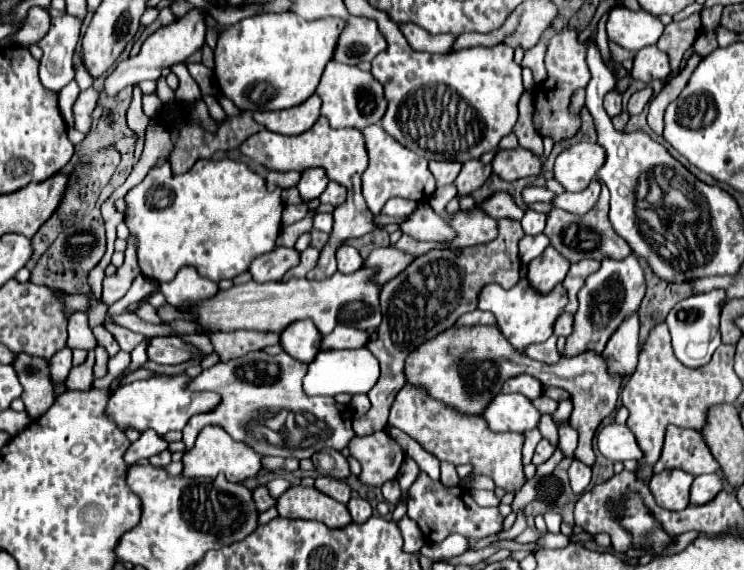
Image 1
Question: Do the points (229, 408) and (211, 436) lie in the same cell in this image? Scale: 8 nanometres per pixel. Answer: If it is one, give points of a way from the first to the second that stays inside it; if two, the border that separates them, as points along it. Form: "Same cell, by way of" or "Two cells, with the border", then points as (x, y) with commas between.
Two cells, with the border (185, 452), (193, 448), (202, 429), (210, 425), (221, 425), (235, 440), (249, 443), (264, 457)

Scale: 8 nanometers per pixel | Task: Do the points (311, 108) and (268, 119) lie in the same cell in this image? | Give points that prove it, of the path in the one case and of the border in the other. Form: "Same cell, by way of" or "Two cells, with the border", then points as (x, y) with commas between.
Same cell, by way of (274, 123)

